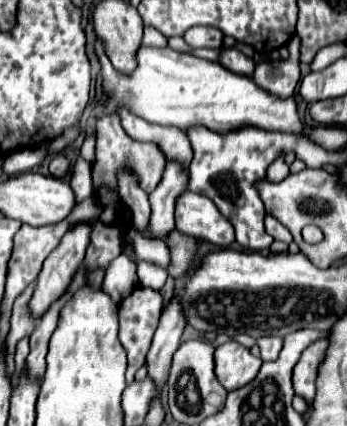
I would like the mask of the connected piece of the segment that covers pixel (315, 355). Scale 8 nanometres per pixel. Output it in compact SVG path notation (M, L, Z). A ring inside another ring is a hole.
M327 339L313 341L301 355L299 363L293 369L293 389L297 395L305 397L309 403L315 395L315 379L317 379L317 367L323 361L323 355L327 351Z

